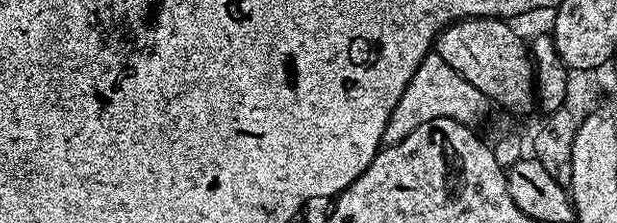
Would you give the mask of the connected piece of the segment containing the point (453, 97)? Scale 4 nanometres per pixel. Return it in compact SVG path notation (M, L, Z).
M435 51L428 53L415 70L414 77L403 90L394 112L391 113L390 121L383 130L384 143L397 143L404 137L409 136L419 125L436 119L458 120L460 123L469 125L476 124L490 108L490 101L485 95L466 81L460 73L451 69L446 61L442 60L440 54Z

